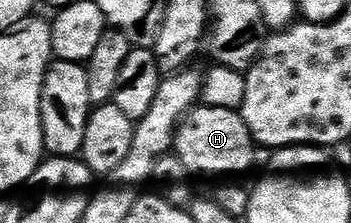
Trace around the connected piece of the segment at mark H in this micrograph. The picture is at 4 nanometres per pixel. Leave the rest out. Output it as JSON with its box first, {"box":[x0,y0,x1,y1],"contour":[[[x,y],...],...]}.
{"box":[173,104,254,175],"contour":[[[198,104],[181,120],[175,131],[173,150],[177,159],[190,175],[197,174],[245,174],[254,169],[253,134],[241,119],[240,113],[227,108],[211,108]]]}

